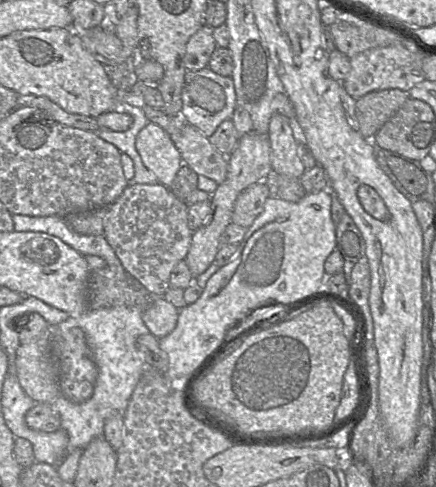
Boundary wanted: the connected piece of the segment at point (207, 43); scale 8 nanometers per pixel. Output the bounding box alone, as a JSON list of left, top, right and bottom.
[185,26,217,71]

